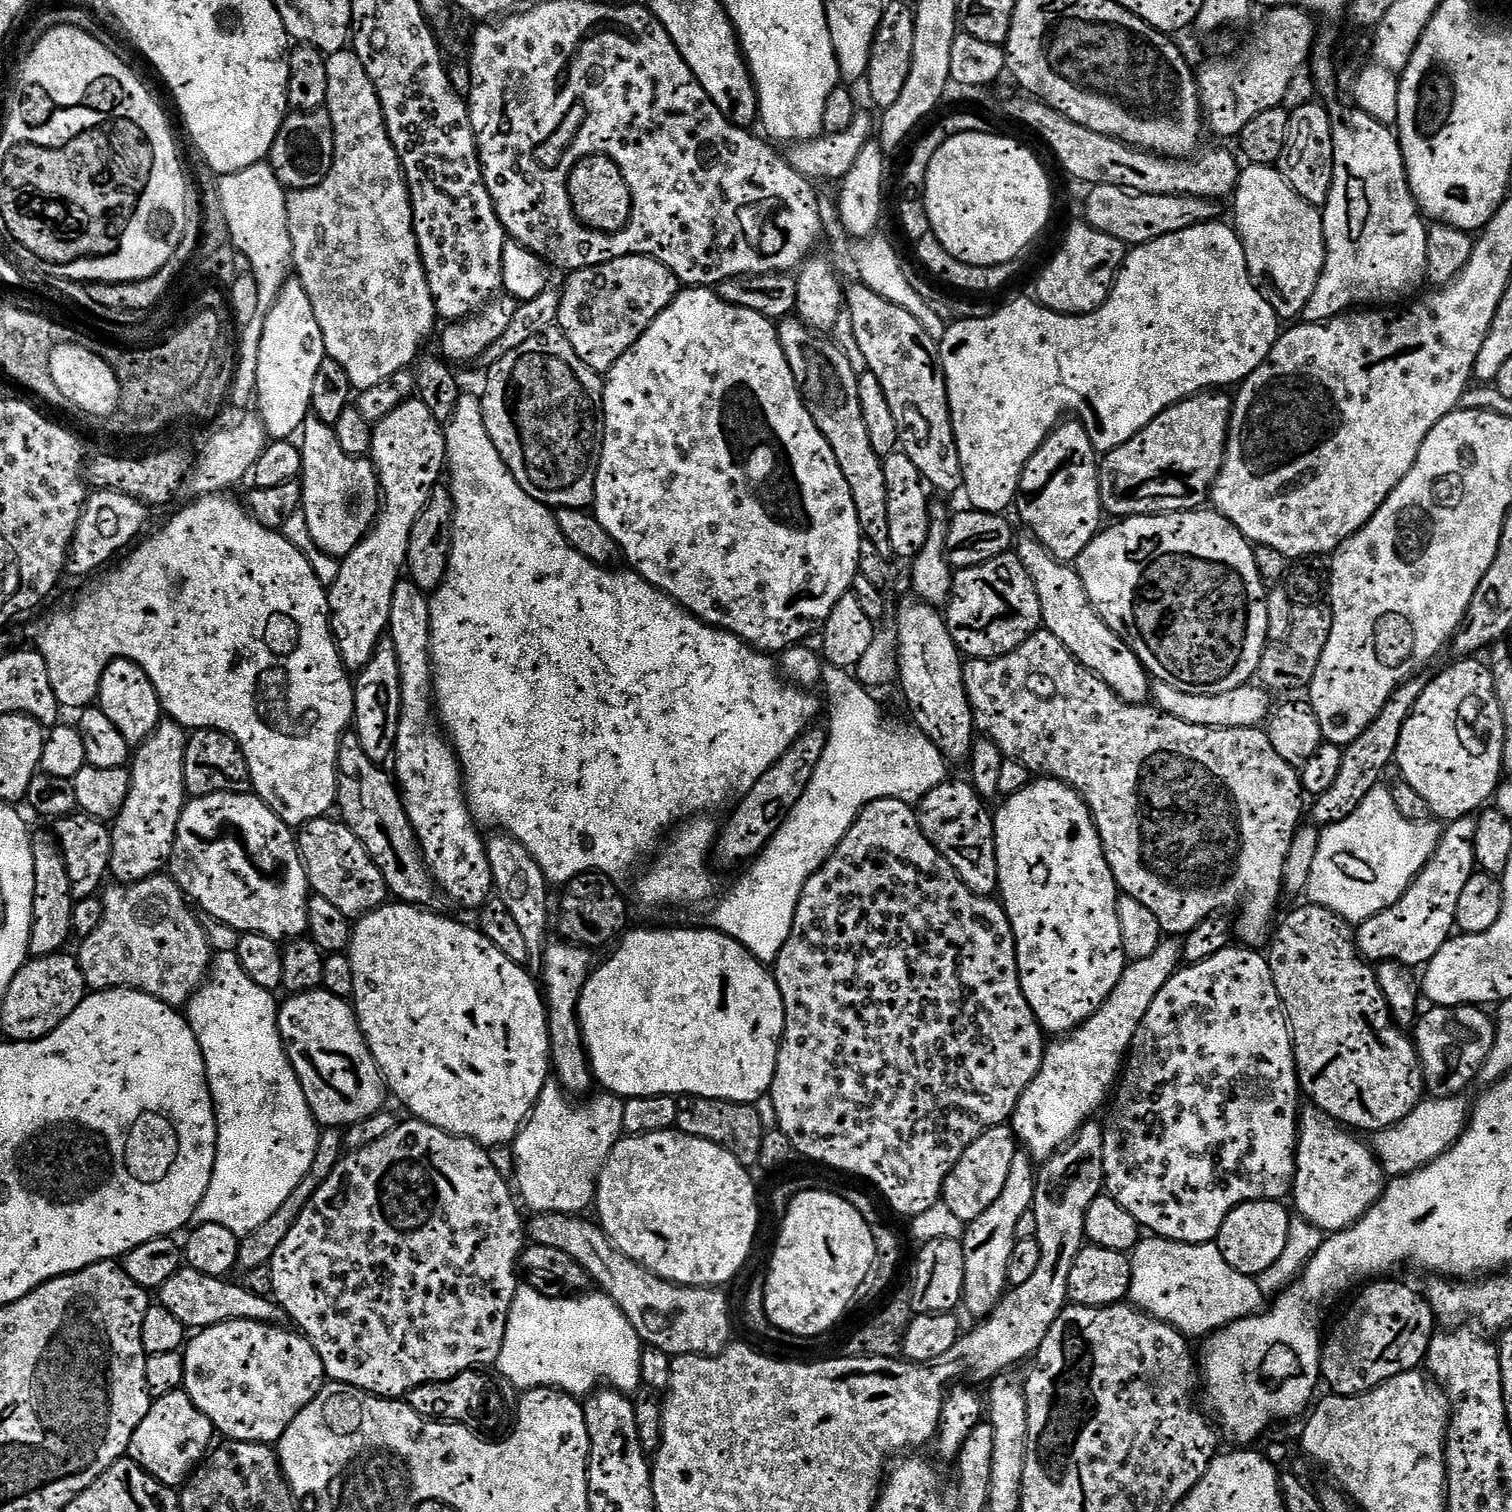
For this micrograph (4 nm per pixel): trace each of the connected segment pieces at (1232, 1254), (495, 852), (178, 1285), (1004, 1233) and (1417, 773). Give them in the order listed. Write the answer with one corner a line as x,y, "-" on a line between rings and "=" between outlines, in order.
1251,1200
1239,1204
1222,1222
1222,1230
1216,1235
1215,1243
1222,1250
1222,1258
1242,1274
1259,1278
1267,1268
1274,1266
1286,1250
1290,1234
1290,1212
1283,1203
1275,1200
=
503,830
497,831
495,834
497,836
489,835
486,840
495,895
502,902
506,902
506,908
510,910
510,914
514,914
514,922
518,922
523,936
526,937
529,957
543,957
544,949
550,940
548,937
548,891
550,891
550,885
540,863
532,857
530,850
526,850
526,846
522,846
522,842
518,842
=
184,1266
159,1288
158,1303
166,1310
170,1310
170,1314
174,1314
174,1318
178,1318
178,1322
182,1322
185,1329
188,1330
209,1328
227,1320
253,1320
254,1322
262,1322
263,1324
279,1325
285,1319
283,1308
276,1303
271,1295
265,1294
265,1296
259,1296
258,1293
251,1292
250,1289
243,1288
240,1284
231,1284
230,1281
231,1279
219,1276
207,1276
198,1270
=
1018,1150
1011,1163
1010,1175
1006,1178
1002,1194
994,1204
967,1225
967,1232
962,1236
966,1254
966,1282
964,1283
963,1307
976,1318
987,1318
1000,1304
1000,1299
1008,1288
1010,1255
1016,1245
1017,1224
1022,1214
1031,1211
1036,1193
1036,1164
1024,1150
=
1460,658
1455,662
1457,664
1450,665
1445,672
1425,683
1412,713
1402,726
1402,738
1398,738
1394,761
1395,767
1400,767
1402,779
1410,782
1410,786
1426,798
1433,817
1444,822
1463,820
1479,813
1487,805
1484,803
1497,795
1504,766
1504,723
1494,690
1492,669
1480,658

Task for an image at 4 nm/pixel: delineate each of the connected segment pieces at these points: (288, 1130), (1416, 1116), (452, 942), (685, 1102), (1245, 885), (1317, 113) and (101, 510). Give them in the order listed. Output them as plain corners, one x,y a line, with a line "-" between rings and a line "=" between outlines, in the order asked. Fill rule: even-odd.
216,952
210,975
186,1005
188,1025
194,1030
194,1038
198,1038
206,1062
218,1130
214,1174
198,1210
192,1215
192,1224
226,1226
226,1230
241,1238
258,1230
290,1198
294,1186
306,1178
322,1131
306,1102
298,1074
288,1061
278,1026
278,1000
272,996
275,995
269,989
258,986
254,978
245,974
235,952
=
1460,1096
1425,1099
1395,1126
1375,1133
1371,1137
1370,1144
1384,1165
1385,1173
1393,1177
1406,1176
1410,1172
1425,1168
1427,1164
1455,1147
1457,1141
1464,1135
1466,1117
1470,1112
1469,1104
1463,1100
1464,1098
=
385,902
379,908
375,908
373,912
368,912
366,915
359,917
355,921
352,929
352,942
346,949
346,954
350,958
350,966
354,966
354,994
351,999
354,1001
354,1011
356,1013
356,1020
360,1023
360,1029
364,1035
364,1040
368,1043
368,1049
372,1051
372,1056
376,1060
376,1065
380,1068
380,1074
384,1078
384,1082
389,1093
392,1092
409,1108
411,1115
418,1120
425,1120
430,1126
434,1126
438,1130
448,1132
452,1136
465,1136
467,1140
473,1140
474,1143
479,1144
489,1150
497,1146
511,1145
515,1140
516,1135
520,1133
524,1126
528,1115
532,1113
532,1107
536,1104
538,1094
542,1090
544,1084
549,1083
550,1080
550,1045
548,1042
548,1009
546,1007
545,997
542,995
541,989
534,981
528,977
528,968
510,962
510,958
506,958
506,954
502,954
502,950
498,950
498,946
494,946
494,942
490,942
490,938
486,938
484,933
480,931
479,927
468,924
459,924
456,920
447,920
444,916
439,916
438,913
432,912
436,910
425,910
423,907
414,904
405,904
403,902
=
685,1096
678,1103
676,1128
685,1132
687,1136
702,1138
706,1142
714,1142
730,1150
730,1154
734,1154
734,1158
738,1158
738,1162
742,1162
745,1166
759,1165
762,1138
766,1129
755,1104
739,1104
701,1096
=
1046,630
1035,632
1032,637
1026,642
1022,642
1022,646
1018,646
1010,654
1000,656
997,660
974,660
969,659
964,666
964,685
966,686
966,694
968,695
968,701
972,707
972,717
976,723
977,729
982,730
983,735
987,739
993,740
998,746
998,750
1010,760
1021,760
1026,767
1028,767
1029,773
1039,774
1044,778
1051,778
1053,780
1061,780
1064,784
1074,789
1074,791
1081,796
1087,804
1088,809
1092,812
1092,821
1096,823
1096,829
1100,835
1100,841
1104,847
1104,857
1106,862
1110,866
1110,870
1114,874
1116,879
1117,889
1123,895
1134,898
1138,902
1142,902
1142,906
1146,906
1146,910
1150,910
1150,906
1156,906
1154,904
1154,898
1156,898
1156,892
1154,888
1148,886
1148,882
1158,882
1158,908
1154,908
1154,915
1158,918
1160,923
1161,933
1167,934
1172,938
1183,938
1188,935
1189,932
1193,932
1197,926
1202,923
1203,920
1213,919
1223,908
1232,908
1235,904
1244,904
1240,910
1240,917
1234,920
1234,936
1241,945
1247,946
1253,950
1260,950
1265,947
1271,941
1274,935
1274,921
1277,919
1276,907
1280,904
1280,892
1285,891
1284,887
1284,867
1286,866
1286,858
1290,854
1290,846
1292,840
1296,837
1298,829
1301,827
1302,821
1300,821
1300,811
1304,808
1305,797
1302,795
1302,785
1300,783
1300,772
1293,768
1292,765
1286,763
1282,757
1278,754
1278,750
1274,750
1274,746
1270,742
1267,731
1261,730
1259,727
1254,728
1207,728
1206,726
1194,726
1190,722
1182,722
1182,718
1174,718
1170,714
1161,712
1159,708
1155,706
1145,706
1142,704
1127,704
1122,697
1110,686
1106,686
1106,682
1102,682
1102,678
1095,676
1090,669
1086,666
1082,666
1076,660
1074,654
1070,654
1070,650
1062,642
1058,642
1058,638
1054,638
1054,634
1050,634
-
1162,882
1188,882
1188,892
1176,892
1168,886
1164,886
=
1300,104
1291,109
1288,117
1288,137
1284,154
1278,161
1282,175
1290,182
1292,189
1306,202
1322,206
1328,201
1334,174
1334,134
1332,114
1320,104
=
108,489
93,491
85,499
83,513
72,536
71,556
66,566
67,573
86,576
89,572
102,567
122,548
127,549
142,534
140,532
148,520
148,512
150,510
147,505
138,499
130,498
129,495

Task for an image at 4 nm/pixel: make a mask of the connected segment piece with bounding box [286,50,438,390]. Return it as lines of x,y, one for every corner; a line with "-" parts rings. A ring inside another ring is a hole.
352,50
327,57
326,98
326,111
334,130
332,169
318,186
287,193
286,218
294,272
309,295
322,330
326,357
346,370
353,389
363,390
417,363
420,347
431,338
432,331
433,336
437,331
438,313
414,234
404,169
387,134
379,94

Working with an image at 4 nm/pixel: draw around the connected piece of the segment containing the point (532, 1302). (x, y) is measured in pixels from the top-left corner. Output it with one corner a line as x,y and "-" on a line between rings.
527,1286
516,1289
516,1297
510,1306
506,1322
506,1334
500,1357
495,1367
509,1385
519,1390
530,1388
558,1388
577,1398
587,1397
605,1384
617,1392
632,1394
641,1387
640,1354
642,1341
634,1326
624,1316
624,1311
612,1299
603,1294
573,1298
544,1296

